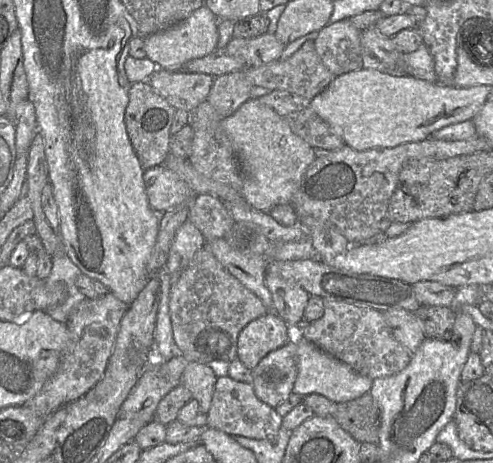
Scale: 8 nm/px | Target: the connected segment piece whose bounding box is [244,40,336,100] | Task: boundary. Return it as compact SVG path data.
M313 40L305 42L288 59L278 59L258 67L246 67L244 73L253 86L264 87L270 91L284 90L309 100L321 93L336 78L323 64Z

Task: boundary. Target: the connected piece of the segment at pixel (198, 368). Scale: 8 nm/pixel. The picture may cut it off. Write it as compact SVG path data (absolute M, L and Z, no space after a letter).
M188 362L181 377L181 384L186 387L195 399L201 411L208 414L217 376L204 363Z

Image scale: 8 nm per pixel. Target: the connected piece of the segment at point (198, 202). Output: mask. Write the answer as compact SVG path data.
M195 195L189 206L189 220L206 241L224 238L235 223L234 218L218 197Z

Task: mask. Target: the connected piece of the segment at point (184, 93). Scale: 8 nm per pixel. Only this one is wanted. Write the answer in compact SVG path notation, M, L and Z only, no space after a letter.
M158 69L147 81L175 109L189 112L207 100L214 80L205 73Z

